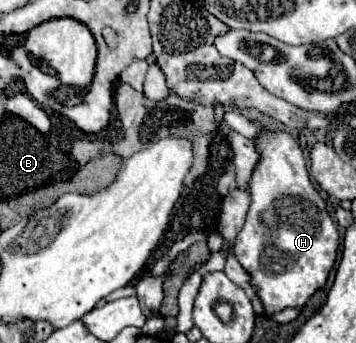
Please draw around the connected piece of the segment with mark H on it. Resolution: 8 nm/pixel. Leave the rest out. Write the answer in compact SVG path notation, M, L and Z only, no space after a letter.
M260 128L254 138L254 146L256 146L256 152L260 154L260 160L250 178L252 204L246 214L244 228L236 238L234 256L244 266L244 270L248 270L248 274L258 276L256 282L260 286L260 298L264 302L266 314L276 314L284 308L302 308L316 290L324 288L328 274L336 262L340 236L334 220L326 212L324 200L320 198L320 194L310 182L306 160L298 142L286 132Z

